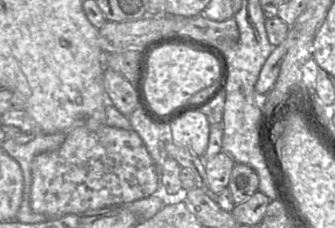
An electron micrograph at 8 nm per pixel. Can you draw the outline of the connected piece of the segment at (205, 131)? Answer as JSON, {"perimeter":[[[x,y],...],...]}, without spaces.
{"perimeter":[[[200,110],[190,111],[169,125],[172,142],[202,156],[209,140],[210,123]]]}

